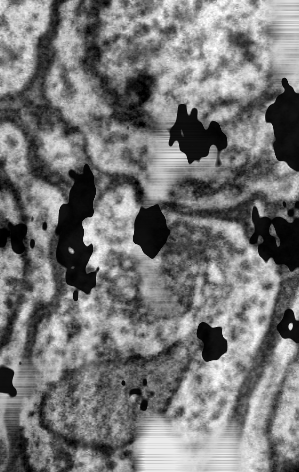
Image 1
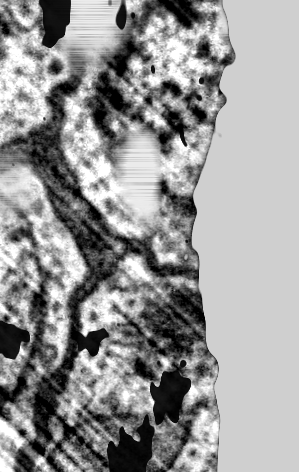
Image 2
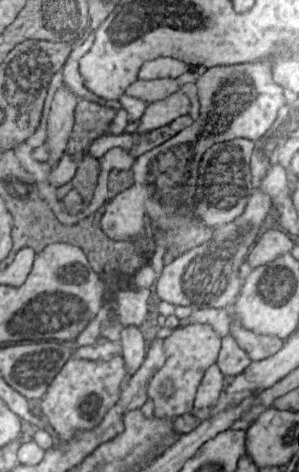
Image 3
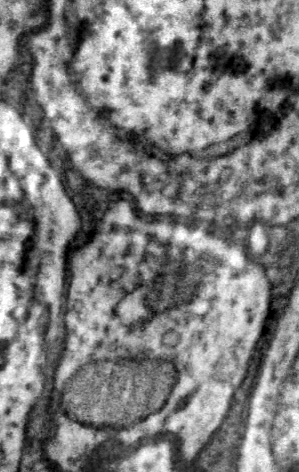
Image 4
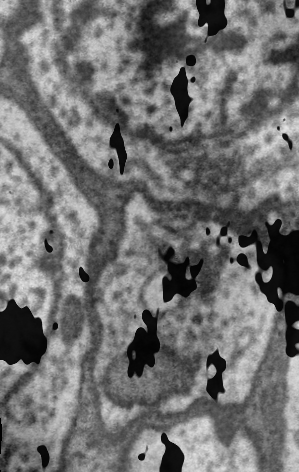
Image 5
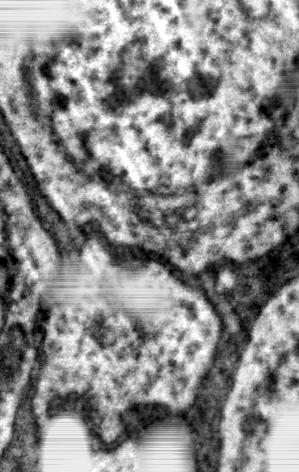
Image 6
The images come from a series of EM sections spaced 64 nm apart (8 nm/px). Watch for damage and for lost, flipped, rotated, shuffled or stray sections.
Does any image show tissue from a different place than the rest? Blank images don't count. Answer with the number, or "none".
3

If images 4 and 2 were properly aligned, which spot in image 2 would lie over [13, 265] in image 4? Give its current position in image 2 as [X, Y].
[24, 317]

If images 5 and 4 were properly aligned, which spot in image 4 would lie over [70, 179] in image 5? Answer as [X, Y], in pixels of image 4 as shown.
[58, 186]

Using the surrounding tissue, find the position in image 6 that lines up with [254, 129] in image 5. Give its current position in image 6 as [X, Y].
[216, 177]

